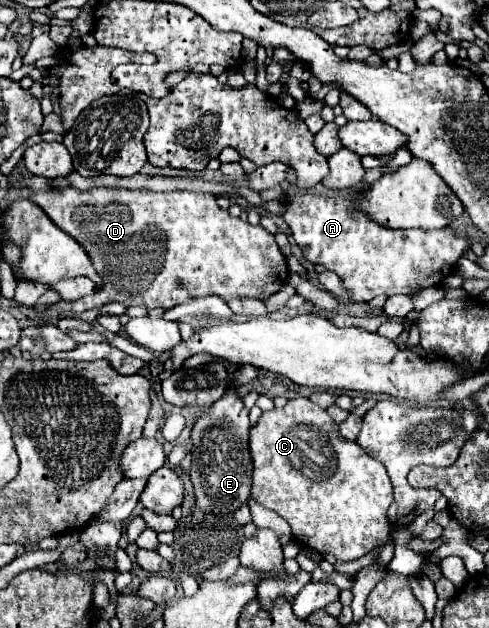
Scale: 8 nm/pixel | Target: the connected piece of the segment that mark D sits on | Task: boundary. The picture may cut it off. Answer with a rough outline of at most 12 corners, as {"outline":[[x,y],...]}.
{"outline":[[32,192],[104,284],[36,310],[268,300],[288,264],[216,196]]}

